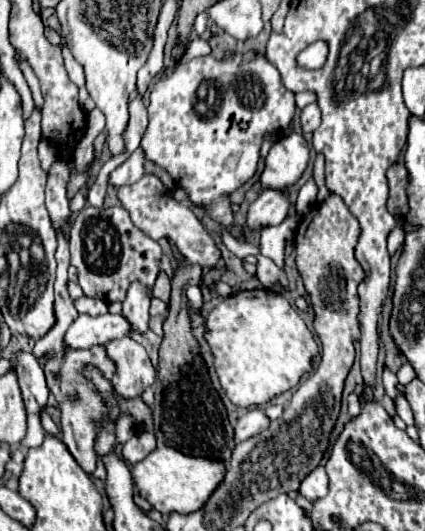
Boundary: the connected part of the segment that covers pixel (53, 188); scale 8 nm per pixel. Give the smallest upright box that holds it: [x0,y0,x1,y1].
[46,162,70,240]

